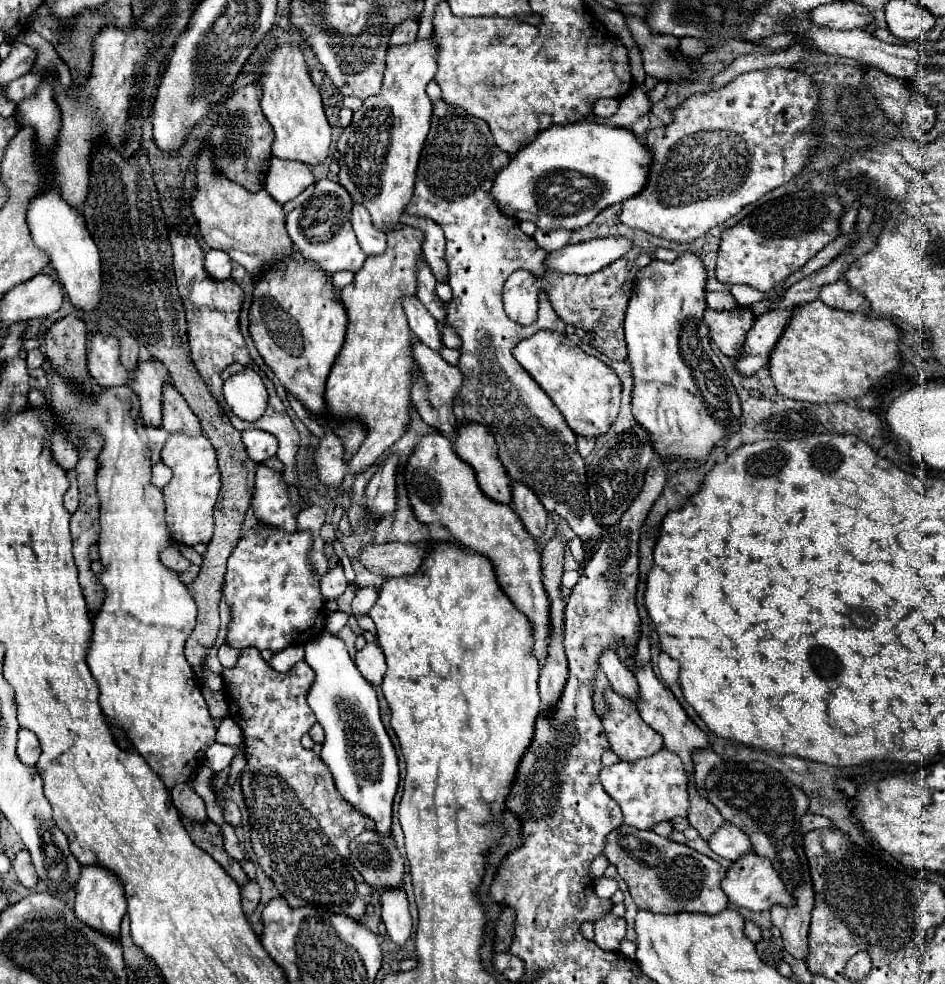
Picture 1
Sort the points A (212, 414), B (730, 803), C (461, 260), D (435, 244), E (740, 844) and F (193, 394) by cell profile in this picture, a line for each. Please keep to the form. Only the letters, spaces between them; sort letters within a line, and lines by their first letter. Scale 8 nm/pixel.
A F
B
C
D
E

